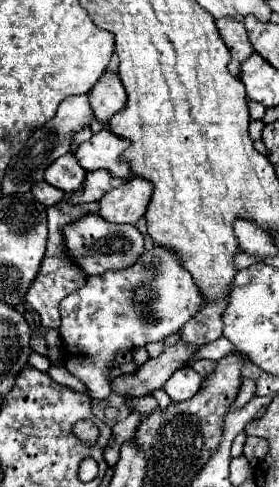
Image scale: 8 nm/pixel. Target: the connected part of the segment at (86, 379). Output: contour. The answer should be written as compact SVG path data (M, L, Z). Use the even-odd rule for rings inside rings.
M153 245L151 249L145 249L137 263L133 263L131 267L125 267L123 271L105 271L103 275L95 275L87 279L87 283L79 291L67 295L61 301L61 325L57 331L65 345L65 367L73 377L85 383L93 399L105 399L111 393L109 375L121 349L145 347L147 343L155 343L171 333L177 333L199 309L203 309L203 295L195 285L195 279L191 279L191 273L183 267L179 255L175 255L175 251L169 251L167 247ZM139 289L145 289L147 301L135 301Z

